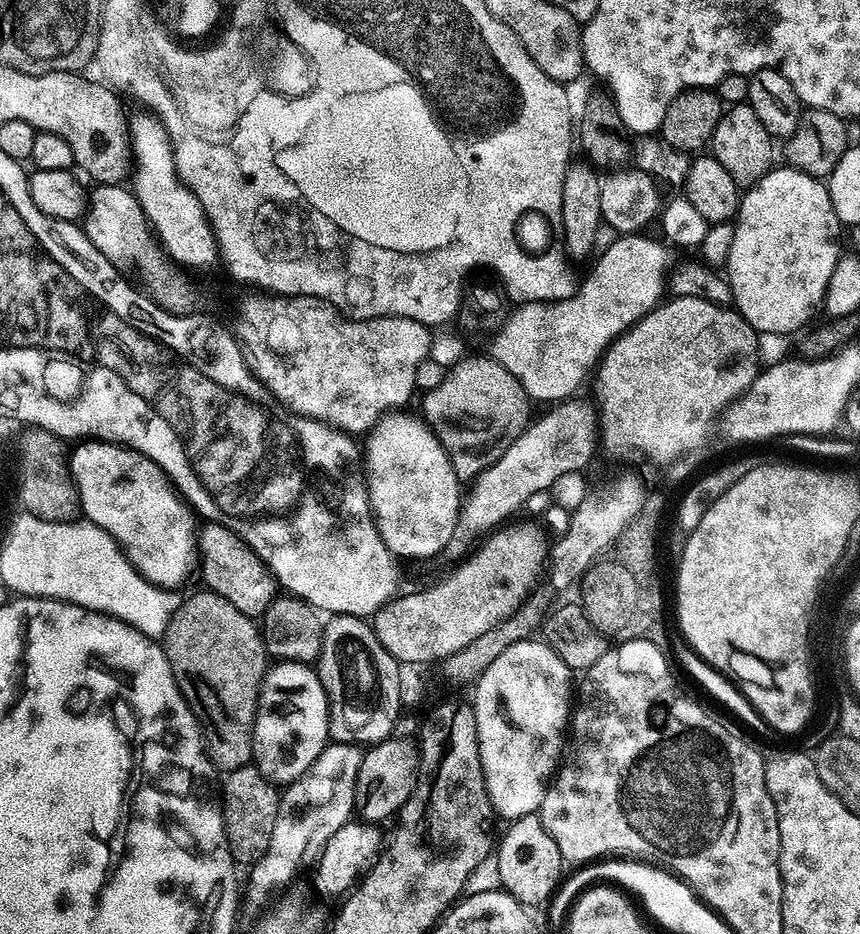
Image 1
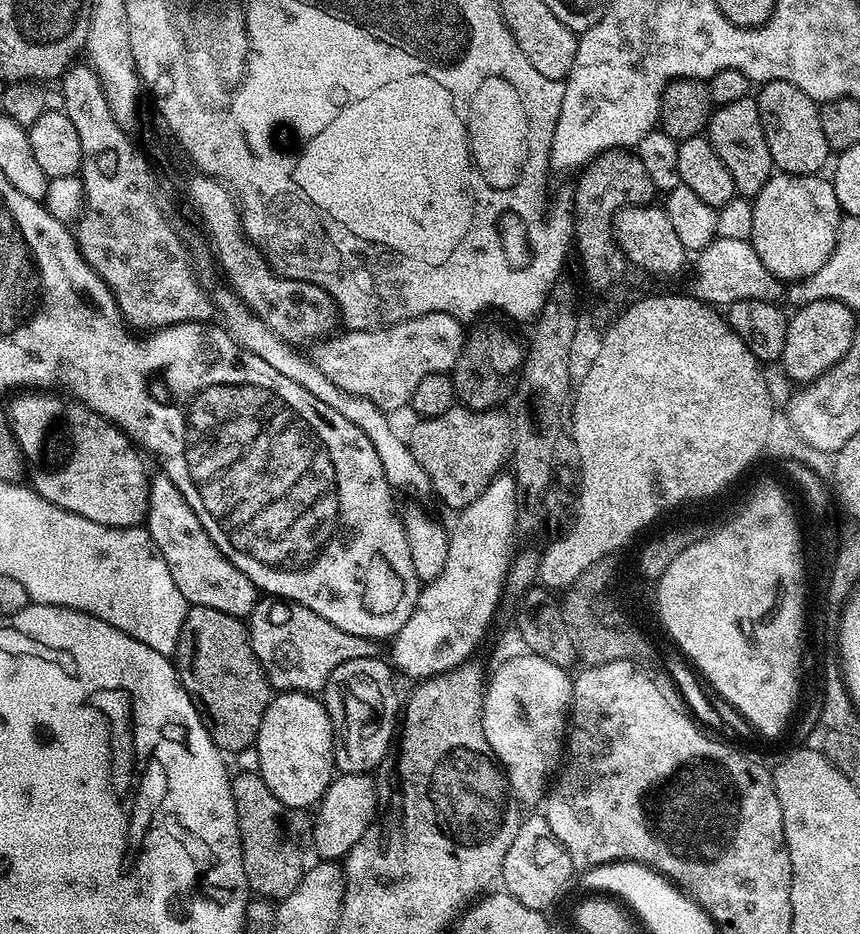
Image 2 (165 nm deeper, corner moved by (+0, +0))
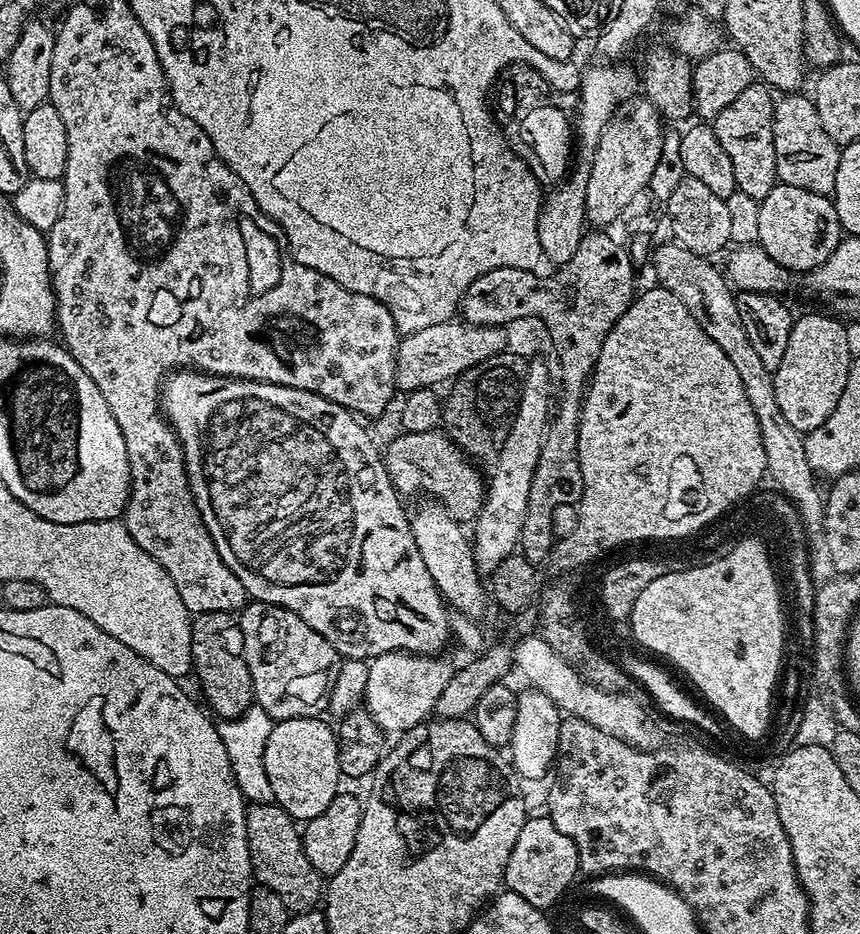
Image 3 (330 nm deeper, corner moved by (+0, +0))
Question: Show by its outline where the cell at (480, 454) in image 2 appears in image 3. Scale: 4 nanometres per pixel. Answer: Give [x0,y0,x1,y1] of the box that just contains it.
[382,431,485,522]

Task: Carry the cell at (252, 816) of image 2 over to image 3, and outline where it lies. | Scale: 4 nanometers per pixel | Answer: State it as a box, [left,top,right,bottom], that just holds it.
[246,803,326,913]

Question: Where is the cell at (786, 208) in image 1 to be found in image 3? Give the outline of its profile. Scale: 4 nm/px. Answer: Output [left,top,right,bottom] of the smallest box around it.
[758,183,842,274]

